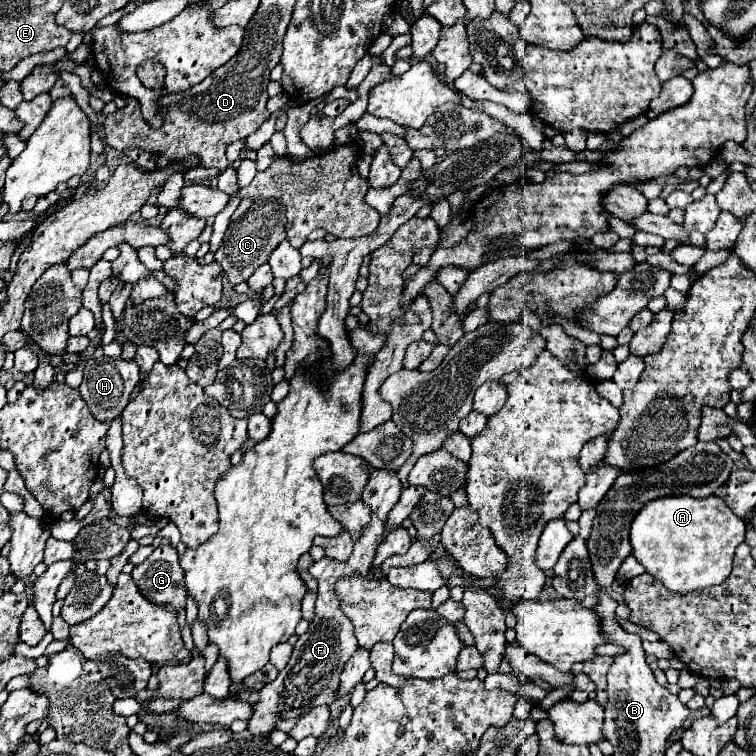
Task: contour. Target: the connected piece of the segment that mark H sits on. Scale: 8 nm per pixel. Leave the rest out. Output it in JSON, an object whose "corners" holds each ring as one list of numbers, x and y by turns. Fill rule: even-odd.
{"corners":[[101,356,101,358,91,358,85,364,85,376,79,386,79,392,81,392,81,398,87,402,89,410,93,412,93,416,97,416,97,420,111,422,129,404,129,394,133,392,137,382,139,382,139,366,135,364,135,360,127,362,121,358]]}

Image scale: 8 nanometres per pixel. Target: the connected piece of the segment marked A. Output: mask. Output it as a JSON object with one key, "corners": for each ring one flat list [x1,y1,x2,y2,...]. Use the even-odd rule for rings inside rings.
{"corners":[[687,494,647,502,631,524,635,558,673,592,693,592,727,580,735,548,745,540,747,524,719,496,693,498]]}

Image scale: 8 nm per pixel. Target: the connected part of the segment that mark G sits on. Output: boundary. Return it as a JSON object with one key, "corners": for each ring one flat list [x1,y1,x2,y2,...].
{"corners":[[159,546,131,572,143,596,155,604,179,610,185,606,185,572,179,564,177,548]]}

